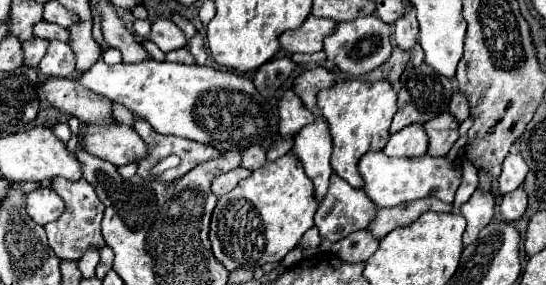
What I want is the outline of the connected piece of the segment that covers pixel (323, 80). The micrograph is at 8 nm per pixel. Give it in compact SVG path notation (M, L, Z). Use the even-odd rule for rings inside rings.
M316 67L316 69L308 69L308 71L300 73L294 79L292 89L302 99L306 109L314 111L316 109L316 95L318 95L318 91L332 87L332 83L334 83L332 71L328 71L324 67Z

